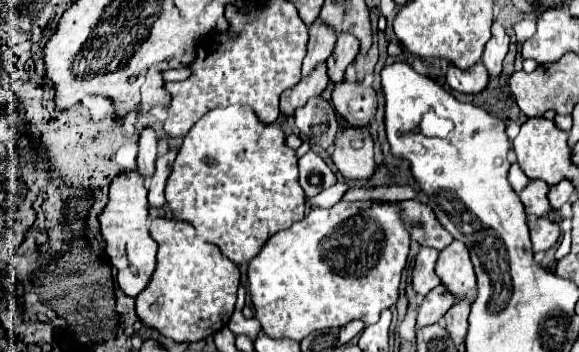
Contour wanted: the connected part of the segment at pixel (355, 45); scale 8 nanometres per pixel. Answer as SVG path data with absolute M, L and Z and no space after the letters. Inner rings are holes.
M339 34L335 50L327 60L327 74L333 84L345 80L345 70L357 58L357 54L359 54L359 40L351 34Z

